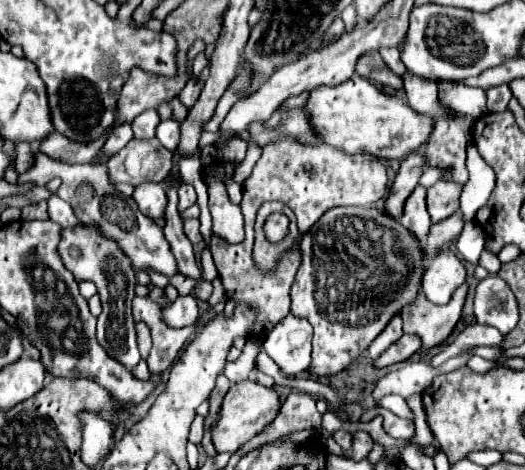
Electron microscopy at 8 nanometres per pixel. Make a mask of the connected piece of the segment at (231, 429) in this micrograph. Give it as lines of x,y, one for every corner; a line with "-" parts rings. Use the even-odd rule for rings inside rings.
241,381
241,383
231,385
231,389
227,391
227,395
223,399
219,419
211,429
215,449
219,453
223,453
223,451
235,453
241,445
251,441
267,425
271,425
275,421
275,417
279,415
279,411
281,411
281,401
279,401
279,393
273,387
263,387
257,381

